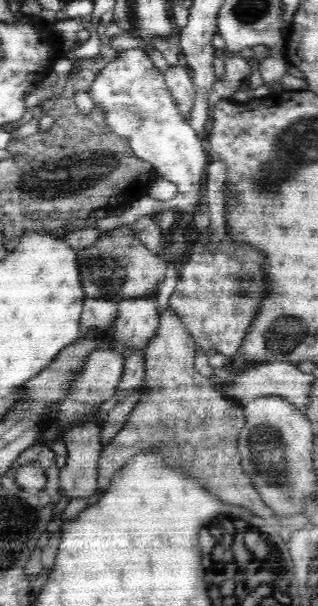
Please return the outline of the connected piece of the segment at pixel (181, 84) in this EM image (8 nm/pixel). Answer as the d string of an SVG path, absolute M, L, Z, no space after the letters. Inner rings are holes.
M181 62L177 66L169 66L164 75L178 111L188 122L191 108L193 108L193 100L195 100L195 87L193 86L190 68Z

